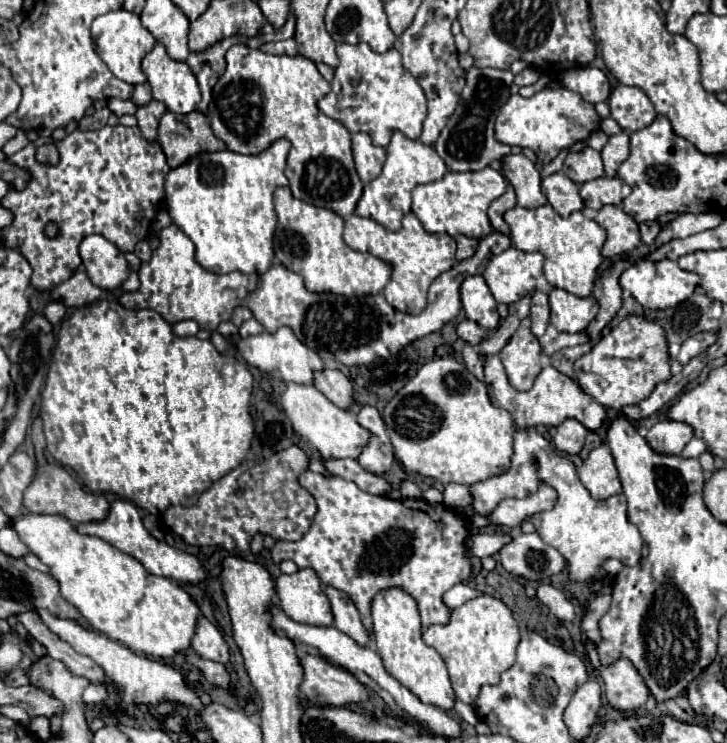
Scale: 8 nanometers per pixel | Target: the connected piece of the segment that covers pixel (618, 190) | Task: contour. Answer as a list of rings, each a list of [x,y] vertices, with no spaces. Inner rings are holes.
[[[601,176],[601,178],[595,178],[595,180],[583,182],[579,186],[579,194],[581,194],[587,208],[599,210],[607,204],[619,206],[623,202],[623,198],[627,198],[631,194],[631,188],[621,178]]]

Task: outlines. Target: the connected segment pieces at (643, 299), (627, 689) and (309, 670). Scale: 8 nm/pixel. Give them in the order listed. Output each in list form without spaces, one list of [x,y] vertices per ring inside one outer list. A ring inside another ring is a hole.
[[[641,260],[633,266],[629,266],[621,278],[619,278],[619,284],[621,288],[629,290],[633,294],[633,298],[643,304],[645,308],[651,308],[651,310],[661,310],[661,308],[671,308],[671,306],[677,306],[679,302],[687,300],[695,286],[701,282],[701,278],[695,274],[695,272],[687,272],[687,270],[681,270],[677,266],[677,262],[673,260],[661,260],[661,262],[651,262],[651,260]]]
[[[587,646],[587,656],[593,668],[601,674],[605,682],[605,696],[613,708],[633,712],[647,702],[651,692],[631,660],[619,658],[617,662],[603,666],[595,646]]]
[[[303,654],[305,680],[301,694],[315,706],[347,706],[371,698],[371,690],[361,684],[349,670],[335,666],[321,656]]]

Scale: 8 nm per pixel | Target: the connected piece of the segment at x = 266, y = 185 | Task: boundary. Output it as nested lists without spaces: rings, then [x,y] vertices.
[[[279,138],[279,140],[275,140],[269,148],[265,148],[259,154],[237,154],[237,152],[231,152],[231,150],[199,152],[197,156],[189,158],[185,164],[169,170],[169,174],[165,176],[165,202],[167,202],[167,212],[173,218],[173,222],[193,240],[193,244],[195,244],[195,260],[205,270],[209,270],[213,274],[229,274],[229,272],[235,272],[235,270],[237,272],[243,272],[243,274],[251,274],[251,272],[263,274],[271,266],[271,260],[273,260],[273,232],[275,232],[275,224],[277,224],[277,214],[275,214],[275,206],[273,206],[273,192],[275,192],[277,186],[285,186],[287,184],[287,178],[285,178],[283,170],[285,170],[285,158],[287,158],[289,148],[291,148],[291,142],[287,142],[285,138]]]

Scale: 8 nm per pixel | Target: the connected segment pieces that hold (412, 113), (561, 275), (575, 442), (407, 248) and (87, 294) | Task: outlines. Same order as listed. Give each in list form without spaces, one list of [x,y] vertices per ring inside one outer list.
[[[365,42],[337,44],[339,66],[331,82],[331,92],[317,104],[319,110],[339,120],[349,132],[367,132],[375,146],[387,146],[395,130],[415,140],[421,134],[421,124],[427,116],[427,100],[423,88],[409,70],[401,64],[401,54],[391,48],[383,54],[373,52]]]
[[[549,204],[531,210],[515,206],[505,212],[503,220],[511,228],[511,240],[517,250],[541,252],[545,256],[543,272],[551,286],[563,288],[575,296],[591,294],[597,268],[603,262],[601,246],[605,242],[605,230],[595,220],[585,218],[581,210],[573,212],[569,218],[561,218]]]
[[[565,420],[557,428],[557,434],[553,436],[555,448],[565,454],[579,454],[585,444],[585,434],[587,434],[587,428],[581,422]]]
[[[413,212],[405,214],[403,226],[399,232],[389,232],[375,220],[351,214],[345,220],[343,240],[353,250],[357,248],[357,242],[361,242],[363,244],[361,248],[365,252],[371,252],[373,256],[391,264],[393,276],[391,276],[391,282],[385,286],[383,296],[395,310],[409,312],[409,314],[419,314],[427,306],[429,284],[441,272],[449,270],[457,262],[455,260],[455,240],[449,234],[427,234]]]
[[[77,270],[69,280],[59,284],[51,292],[51,298],[61,300],[65,306],[85,306],[95,302],[99,296],[101,296],[101,288],[93,286],[83,270]]]

